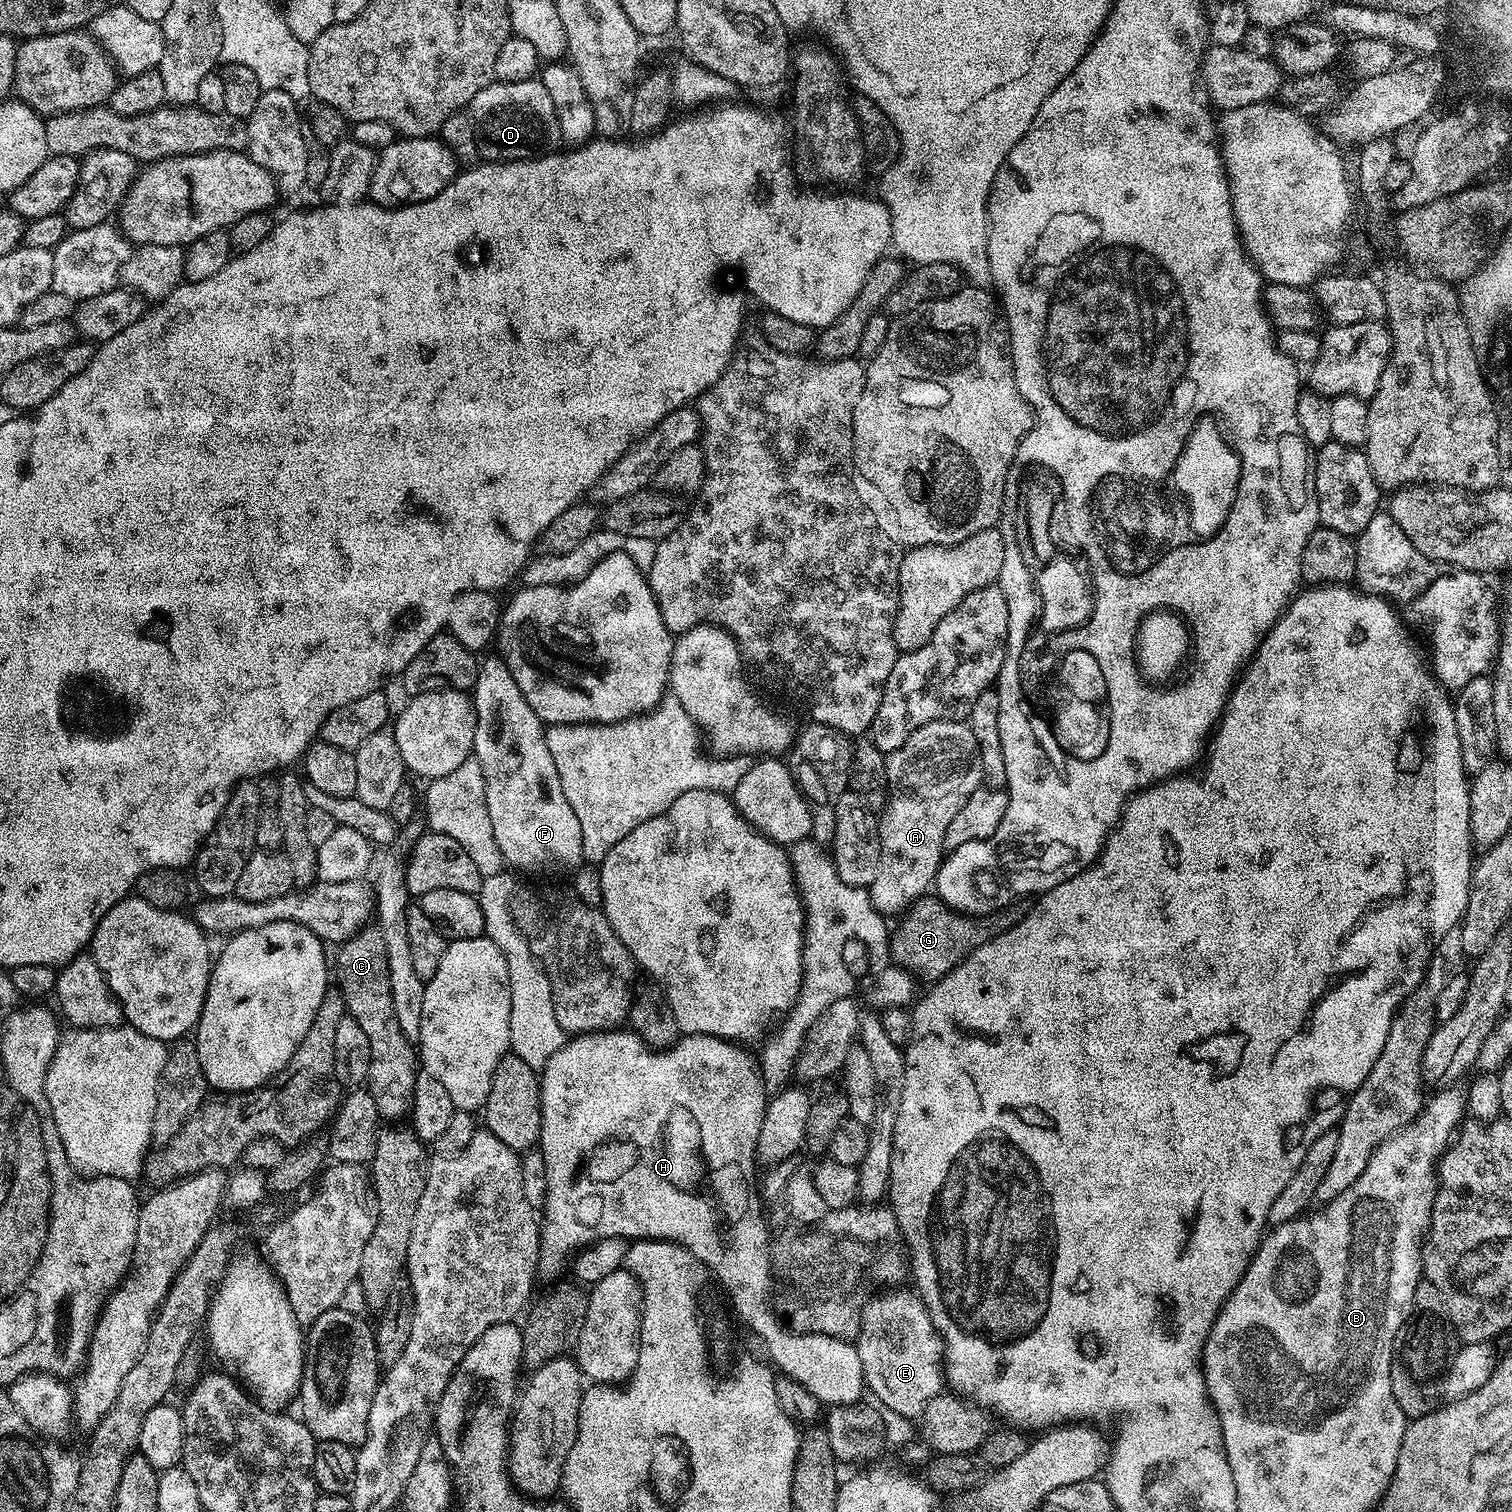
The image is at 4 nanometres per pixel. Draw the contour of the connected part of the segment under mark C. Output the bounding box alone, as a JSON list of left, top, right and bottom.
[334,926,418,1117]

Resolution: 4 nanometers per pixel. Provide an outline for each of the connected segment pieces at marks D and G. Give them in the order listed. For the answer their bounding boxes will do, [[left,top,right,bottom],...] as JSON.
[[470,78,561,162],[890,896,1035,982]]

